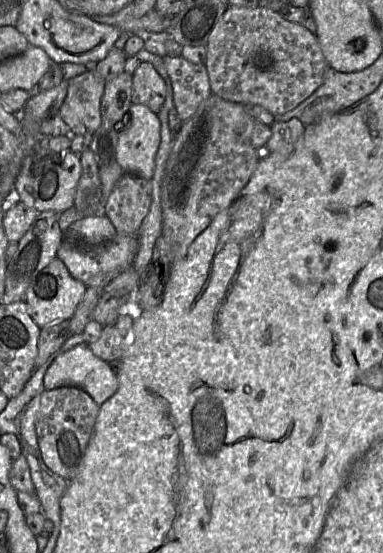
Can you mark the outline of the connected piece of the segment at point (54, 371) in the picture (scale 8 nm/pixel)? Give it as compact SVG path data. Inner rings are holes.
M83 343L58 356L45 373L45 390L62 386L79 387L86 391L98 405L102 405L117 391L118 378L115 369L108 362L97 357L89 346Z

